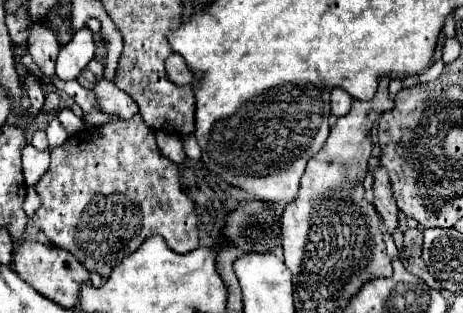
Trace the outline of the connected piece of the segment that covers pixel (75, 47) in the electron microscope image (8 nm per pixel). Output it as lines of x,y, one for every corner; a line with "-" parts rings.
84,25
78,29
70,43
62,45
56,59
56,75
62,81
76,79
76,75
94,59
94,33

